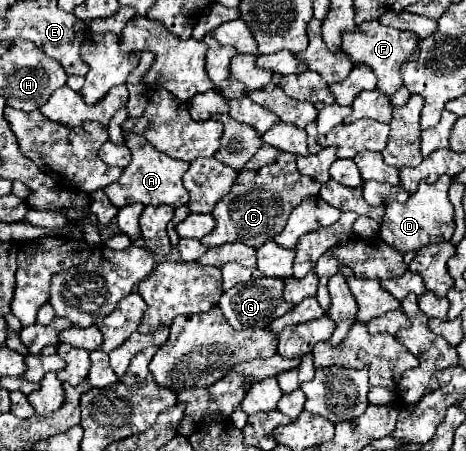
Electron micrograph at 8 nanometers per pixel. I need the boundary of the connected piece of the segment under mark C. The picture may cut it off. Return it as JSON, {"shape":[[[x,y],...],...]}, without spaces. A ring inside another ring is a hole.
{"shape":[[[279,153],[279,157],[271,165],[257,171],[245,169],[235,179],[231,191],[215,205],[211,215],[215,217],[217,225],[209,235],[205,235],[203,243],[209,249],[227,241],[241,241],[249,243],[251,247],[261,247],[261,243],[273,239],[277,233],[283,231],[289,213],[297,205],[301,205],[303,199],[319,195],[319,187],[321,183],[297,171],[293,153]]]}

